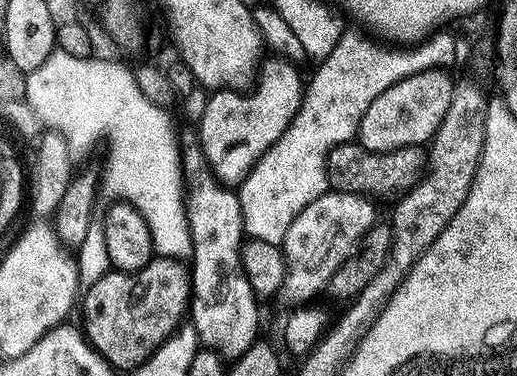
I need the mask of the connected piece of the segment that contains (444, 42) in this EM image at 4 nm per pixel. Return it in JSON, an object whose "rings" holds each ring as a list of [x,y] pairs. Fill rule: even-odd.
{"rings":[[[342,33],[339,44],[316,67],[313,79],[308,79],[301,96],[301,107],[291,124],[263,152],[263,156],[241,181],[241,224],[249,238],[267,240],[267,244],[281,246],[287,228],[319,196],[330,193],[328,154],[336,146],[352,143],[358,137],[360,122],[371,103],[399,80],[415,72],[437,68],[437,58],[445,54],[450,39],[445,36],[425,40],[425,50],[376,46],[361,34]]]}

